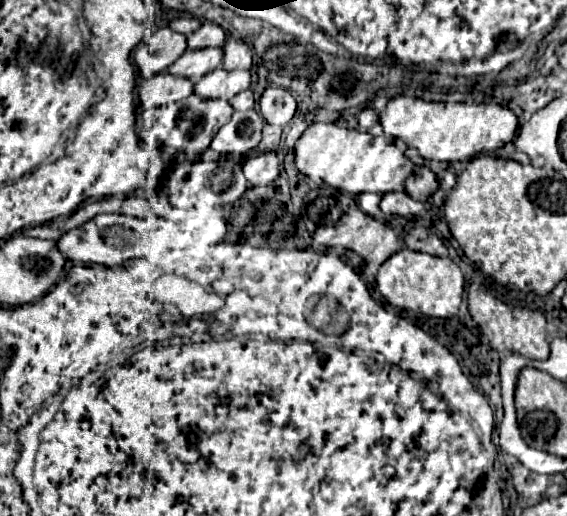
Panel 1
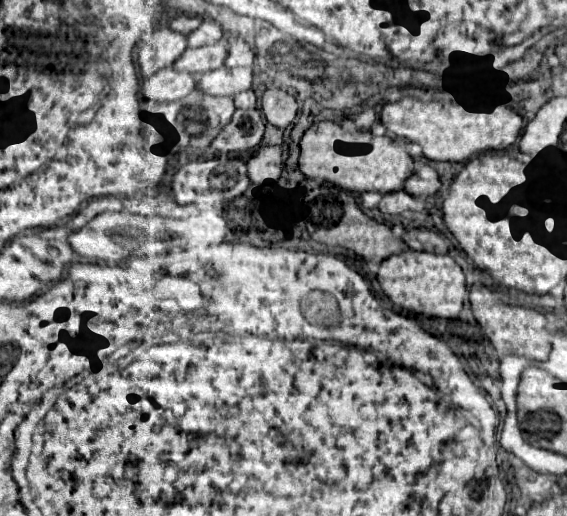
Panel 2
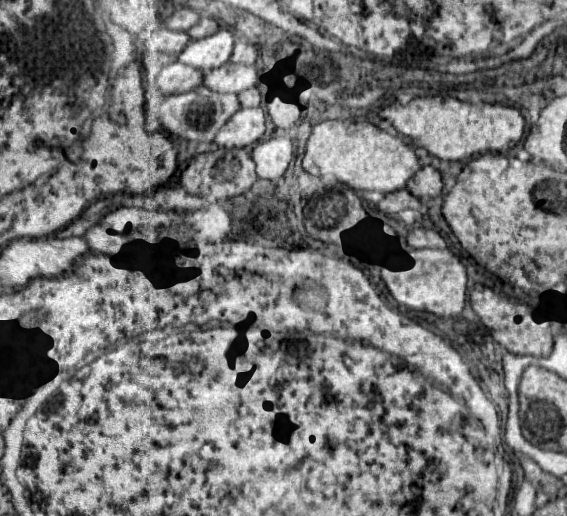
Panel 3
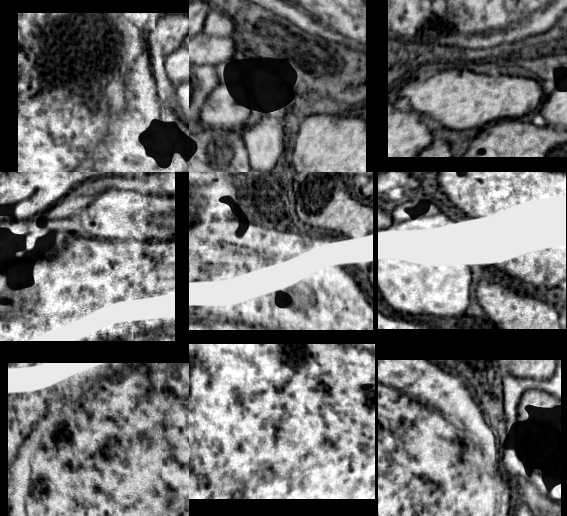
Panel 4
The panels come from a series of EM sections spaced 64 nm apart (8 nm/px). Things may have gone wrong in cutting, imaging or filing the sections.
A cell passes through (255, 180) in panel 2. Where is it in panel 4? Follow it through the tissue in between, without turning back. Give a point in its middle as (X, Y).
(264, 146)

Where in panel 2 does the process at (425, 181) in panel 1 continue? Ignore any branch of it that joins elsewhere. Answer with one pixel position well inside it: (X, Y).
(426, 182)

